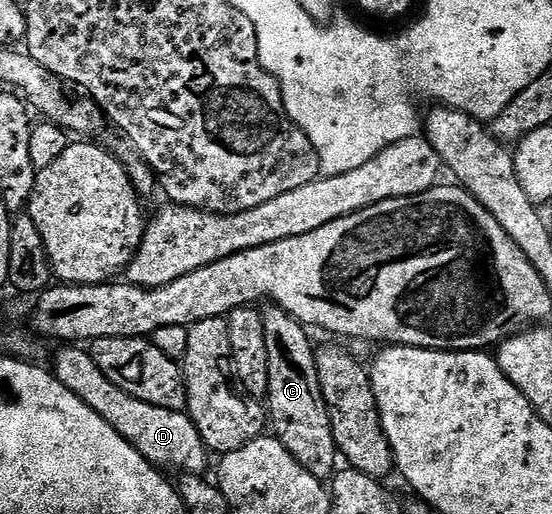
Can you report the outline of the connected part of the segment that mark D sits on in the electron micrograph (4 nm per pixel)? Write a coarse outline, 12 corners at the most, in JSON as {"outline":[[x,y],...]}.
{"outline":[[60,348],[54,376],[150,464],[206,473],[188,413],[133,398],[90,351]]}

